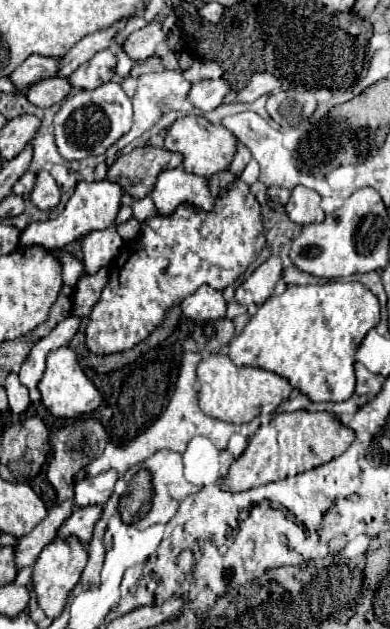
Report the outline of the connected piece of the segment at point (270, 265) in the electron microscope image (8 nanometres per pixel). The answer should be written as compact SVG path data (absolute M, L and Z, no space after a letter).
M270 256L264 264L260 264L248 280L244 280L236 290L236 302L250 306L250 304L264 304L282 276L282 260L280 256Z

